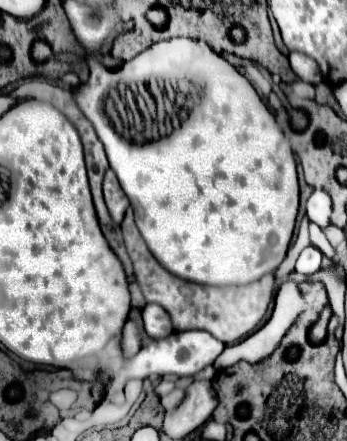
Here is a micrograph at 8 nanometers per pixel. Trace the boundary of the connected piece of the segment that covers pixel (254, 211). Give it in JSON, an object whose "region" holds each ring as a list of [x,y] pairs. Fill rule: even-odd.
{"region":[[[186,37],[156,43],[134,61],[126,61],[118,71],[108,71],[98,61],[96,53],[98,49],[88,53],[90,79],[76,89],[76,101],[104,143],[110,169],[116,173],[120,187],[130,199],[140,235],[158,263],[184,281],[212,287],[248,285],[262,279],[266,273],[274,273],[282,263],[294,233],[292,225],[298,213],[300,189],[290,143],[246,77],[208,45]],[[178,77],[190,77],[200,87],[200,93],[204,93],[186,121],[182,121],[174,133],[162,137],[162,141],[146,141],[146,145],[122,141],[122,137],[114,133],[110,117],[106,117],[102,97],[122,81],[178,81]]]}

